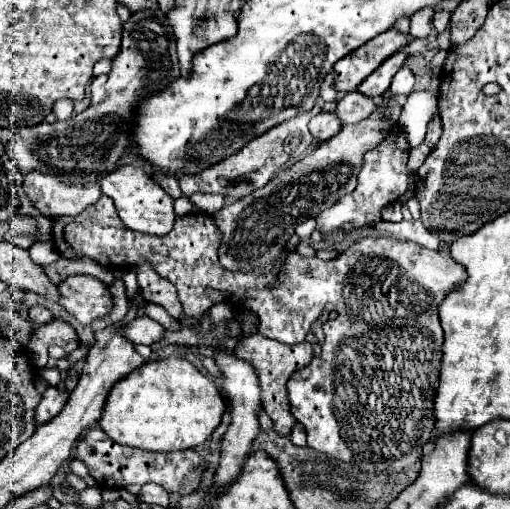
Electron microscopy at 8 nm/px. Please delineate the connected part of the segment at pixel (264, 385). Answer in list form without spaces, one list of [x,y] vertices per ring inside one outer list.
[[[251,334],[251,336],[239,340],[233,354],[241,360],[247,360],[255,368],[255,374],[259,376],[259,386],[261,386],[261,406],[265,408],[267,416],[273,420],[273,430],[279,436],[287,436],[291,432],[295,420],[293,420],[293,414],[289,412],[289,400],[287,400],[285,384],[293,372],[297,372],[305,364],[309,364],[309,360],[313,358],[313,346],[309,342],[287,346],[281,342],[273,342],[261,334]]]

